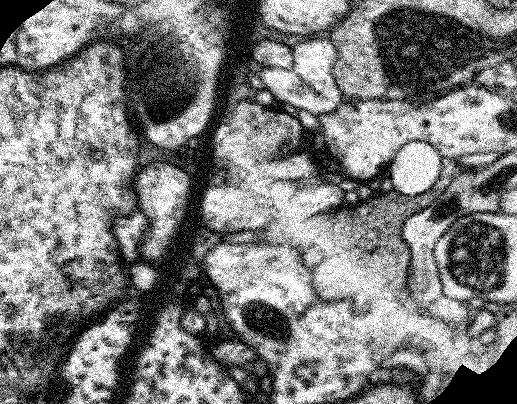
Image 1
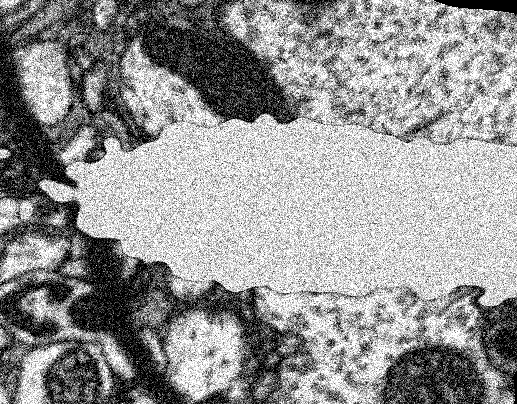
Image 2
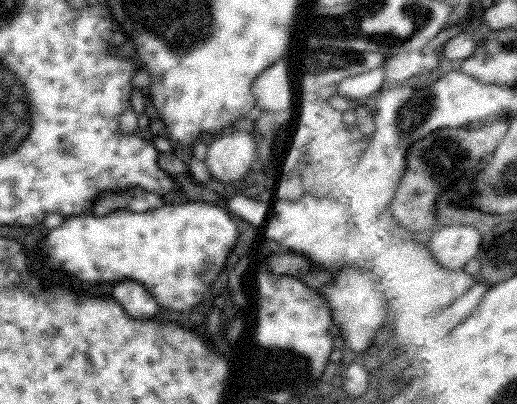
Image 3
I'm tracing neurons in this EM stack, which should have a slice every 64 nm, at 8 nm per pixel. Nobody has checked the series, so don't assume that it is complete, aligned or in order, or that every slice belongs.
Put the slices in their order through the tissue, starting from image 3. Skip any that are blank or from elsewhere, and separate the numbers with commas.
3, 2, 1

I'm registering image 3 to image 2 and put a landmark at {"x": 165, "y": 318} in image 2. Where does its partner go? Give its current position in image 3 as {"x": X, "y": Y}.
{"x": 253, "y": 118}

